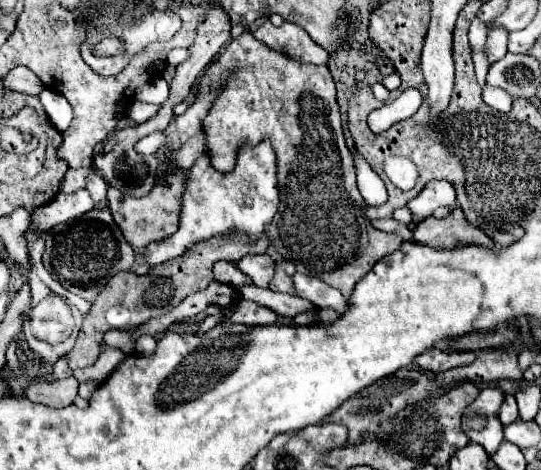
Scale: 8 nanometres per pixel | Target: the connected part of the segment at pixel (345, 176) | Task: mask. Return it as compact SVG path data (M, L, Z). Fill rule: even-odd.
M244 31L206 69L200 83L224 83L222 95L202 121L212 167L230 173L244 143L258 145L268 137L276 153L280 207L264 231L266 239L282 259L298 265L298 273L318 277L350 297L356 283L402 241L378 231L366 217L368 203L358 191L330 69L292 59Z

